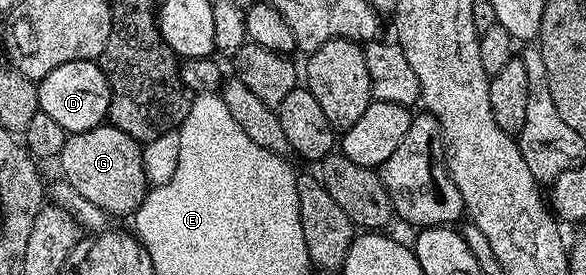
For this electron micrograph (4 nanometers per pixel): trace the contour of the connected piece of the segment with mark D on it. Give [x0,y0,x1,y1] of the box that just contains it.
[37,60,111,134]

